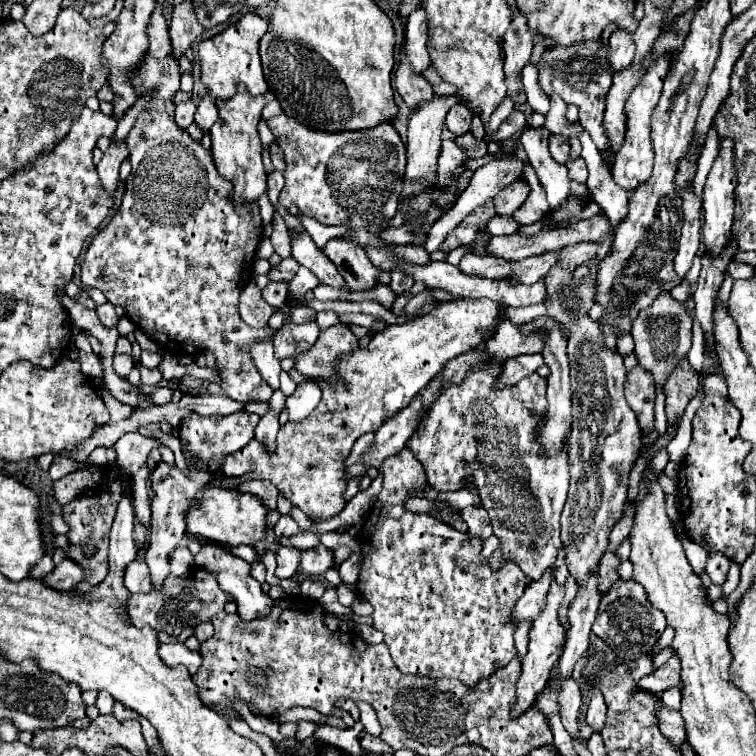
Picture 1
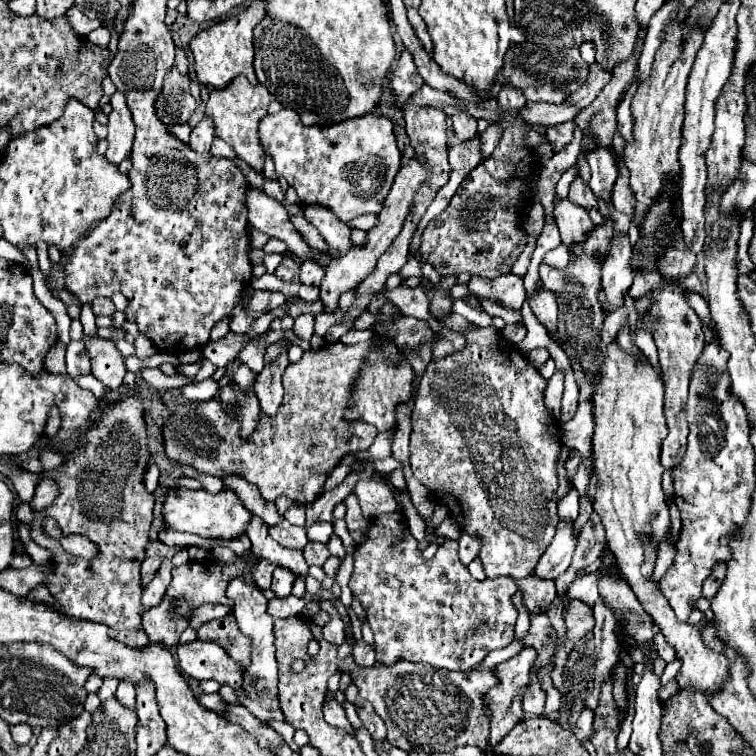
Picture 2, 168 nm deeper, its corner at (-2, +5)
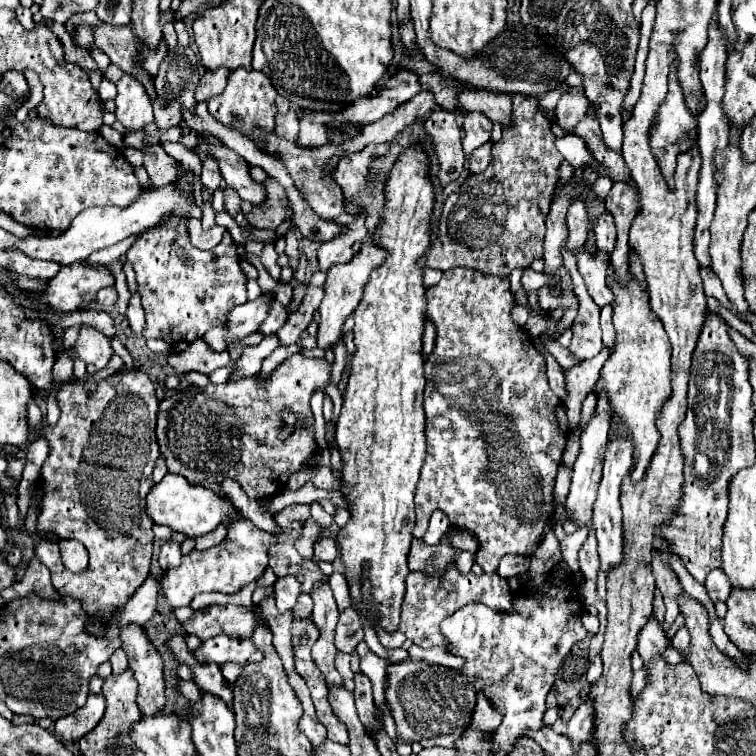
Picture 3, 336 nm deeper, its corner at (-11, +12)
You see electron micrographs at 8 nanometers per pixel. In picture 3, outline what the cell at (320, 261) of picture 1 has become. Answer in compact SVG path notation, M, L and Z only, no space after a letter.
M220 144L210 146L208 154L214 160L218 160L220 176L226 182L226 186L236 190L242 200L248 200L252 204L260 204L260 200L264 200L264 188L260 188L260 184L250 178L248 162L242 156Z

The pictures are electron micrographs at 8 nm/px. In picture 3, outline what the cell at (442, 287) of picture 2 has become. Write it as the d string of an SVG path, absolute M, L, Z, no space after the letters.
M452 268L448 272L442 274L442 280L430 288L426 288L426 310L424 316L428 322L432 322L436 326L436 344L432 354L426 358L424 362L424 376L426 376L426 388L424 388L424 412L426 412L426 460L424 466L420 470L420 480L416 486L416 526L412 530L414 538L424 538L426 528L428 528L428 520L430 514L434 510L442 510L450 524L456 528L464 528L468 532L472 532L478 542L480 548L476 552L476 562L482 566L484 572L496 572L496 566L500 562L500 558L508 552L512 554L524 554L524 556L532 556L540 544L540 534L544 530L544 524L548 520L548 516L552 514L552 492L554 492L554 478L556 478L556 470L558 470L558 462L566 444L566 406L562 404L562 400L550 390L548 386L548 378L546 378L546 358L536 350L530 334L514 324L510 310L514 308L514 298L510 292L510 284L506 276L492 276L492 274L484 274L478 272L474 268Z

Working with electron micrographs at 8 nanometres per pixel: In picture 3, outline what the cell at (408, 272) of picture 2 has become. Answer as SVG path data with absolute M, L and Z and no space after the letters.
M468 112L468 114L464 116L461 129L463 129L461 134L463 151L465 154L465 170L458 180L443 188L442 197L444 200L446 200L452 192L455 192L460 187L460 184L468 177L470 152L476 150L476 148L480 148L480 146L486 144L486 142L492 142L492 120L488 120L482 112Z

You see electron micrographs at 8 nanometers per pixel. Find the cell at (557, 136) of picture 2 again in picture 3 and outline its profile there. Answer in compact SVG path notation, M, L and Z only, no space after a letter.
M582 86L568 88L568 92L564 92L564 96L558 100L556 106L560 128L568 132L568 128L572 128L572 124L578 124L588 114L588 110L590 110L590 102L584 96L584 88Z

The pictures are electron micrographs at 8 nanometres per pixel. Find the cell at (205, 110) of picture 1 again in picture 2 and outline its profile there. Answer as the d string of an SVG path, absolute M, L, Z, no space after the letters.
M203 117L191 131L191 141L189 141L189 147L191 149L197 149L205 155L209 155L209 147L211 147L211 141L215 137L215 127L211 123L213 119L211 117Z

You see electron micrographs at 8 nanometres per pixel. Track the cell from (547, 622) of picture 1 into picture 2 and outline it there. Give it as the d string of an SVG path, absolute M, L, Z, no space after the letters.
M525 647L519 655L495 667L495 671L499 671L501 685L487 693L487 705L491 707L491 713L493 713L491 743L499 743L499 739L503 739L523 719L523 695L531 683L531 669L533 669L535 659L537 659L537 651L533 647Z

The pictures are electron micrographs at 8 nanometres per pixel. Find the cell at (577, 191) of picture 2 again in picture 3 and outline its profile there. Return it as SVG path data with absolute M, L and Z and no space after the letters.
M604 212L604 216L600 216L600 220L596 222L594 236L596 236L596 246L602 252L610 254L614 250L614 246L616 246L616 228L612 228L612 216L608 216L606 212Z

